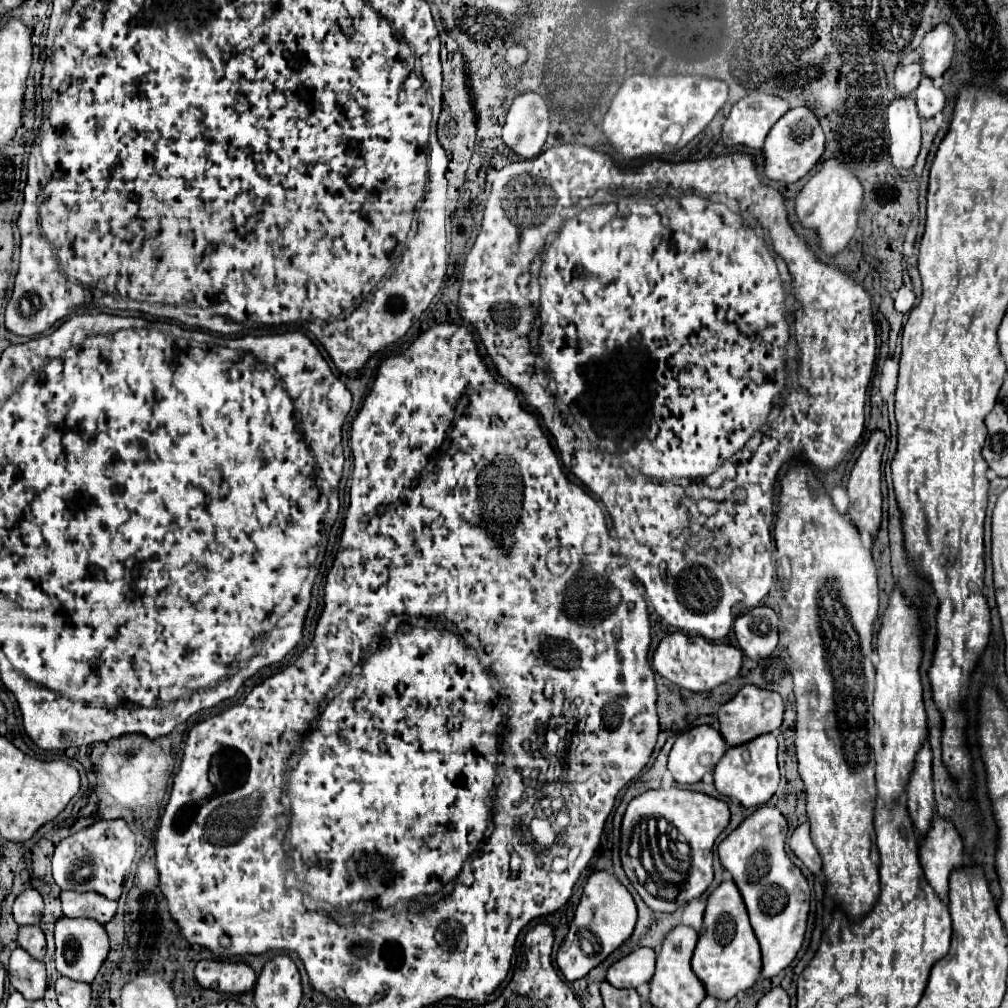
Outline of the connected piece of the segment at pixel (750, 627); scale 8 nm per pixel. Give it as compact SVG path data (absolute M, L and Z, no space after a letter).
M757 606L735 620L735 636L747 658L767 658L779 642L779 616L769 606Z

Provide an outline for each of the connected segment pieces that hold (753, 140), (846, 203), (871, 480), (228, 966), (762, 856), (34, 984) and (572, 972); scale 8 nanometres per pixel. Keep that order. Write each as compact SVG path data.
M749 94L729 112L721 140L725 146L763 148L771 126L789 110L789 102L773 94Z
M829 158L829 160L821 162L821 168L807 180L803 190L799 192L795 210L797 210L799 222L803 226L817 230L823 250L829 254L837 254L839 250L843 250L847 246L847 242L855 234L861 202L863 202L861 182L841 162Z
M875 430L869 436L869 442L865 446L865 450L861 452L861 456L857 458L853 470L851 470L851 478L847 484L847 494L849 494L849 508L847 508L847 516L849 520L857 526L859 534L865 540L875 540L877 532L879 532L879 524L881 524L881 456L885 450L885 434L881 430Z
M199 960L195 968L195 978L205 988L215 988L219 992L247 992L255 984L255 972L245 962L225 962L225 960Z
M761 806L745 818L717 848L719 860L731 872L745 900L751 926L763 954L763 978L777 976L799 952L807 928L809 884L803 872L793 872L793 862L785 852L787 820L775 806Z
M17 946L9 958L9 982L27 1000L43 998L47 986L45 964L29 956L27 950L23 950L21 946Z
M605 870L593 872L583 888L583 896L575 910L575 918L569 926L569 932L557 952L557 966L563 972L565 980L575 982L589 970L599 966L613 950L617 950L631 936L635 922L637 908L629 890L613 874Z

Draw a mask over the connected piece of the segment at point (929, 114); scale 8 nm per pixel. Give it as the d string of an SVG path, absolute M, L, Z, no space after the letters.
M923 76L917 90L913 92L913 98L917 102L921 118L933 118L945 106L945 94L937 84L933 84L933 78Z

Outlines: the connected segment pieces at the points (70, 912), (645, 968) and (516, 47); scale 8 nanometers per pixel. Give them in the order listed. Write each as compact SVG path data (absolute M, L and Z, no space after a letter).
M65 890L61 892L61 904L63 904L63 914L65 916L85 916L93 918L101 924L109 922L117 910L117 902L105 898L103 894L97 892L75 892L75 890Z
M637 948L619 962L615 962L607 972L607 982L617 988L635 988L641 982L651 980L655 972L655 952L653 948Z
M515 42L505 52L505 60L511 68L521 68L527 62L527 56L529 56L529 52L527 52L527 46L523 42Z

